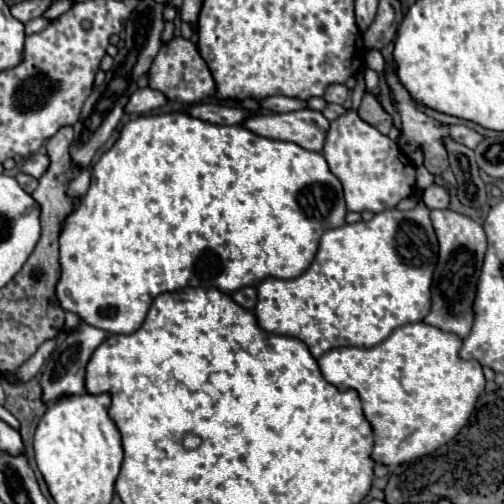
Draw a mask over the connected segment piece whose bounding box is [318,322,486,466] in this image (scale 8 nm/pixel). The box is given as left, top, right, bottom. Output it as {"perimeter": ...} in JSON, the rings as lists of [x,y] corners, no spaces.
{"perimeter":[[[414,322],[396,328],[390,338],[386,338],[374,348],[340,348],[330,350],[318,358],[322,376],[330,384],[340,390],[354,388],[360,394],[364,414],[376,434],[372,458],[378,464],[396,466],[432,454],[436,448],[452,440],[456,432],[460,432],[460,428],[464,428],[476,406],[478,396],[484,392],[486,378],[478,360],[460,358],[460,346],[462,340],[456,334],[444,332],[424,322]]]}

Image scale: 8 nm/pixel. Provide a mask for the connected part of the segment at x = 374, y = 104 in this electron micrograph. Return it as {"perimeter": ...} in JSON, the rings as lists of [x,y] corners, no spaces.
{"perimeter":[[[370,92],[364,94],[362,104],[358,108],[358,114],[364,122],[372,124],[376,130],[380,130],[382,134],[388,134],[392,128],[392,116],[384,110],[384,106],[378,102],[378,98]]]}

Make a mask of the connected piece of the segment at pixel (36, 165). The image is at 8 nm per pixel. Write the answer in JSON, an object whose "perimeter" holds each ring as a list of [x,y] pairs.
{"perimeter":[[[40,152],[28,156],[28,158],[24,160],[22,170],[24,170],[26,174],[34,176],[34,178],[40,178],[40,176],[48,170],[48,156],[46,156],[46,154],[40,154]]]}

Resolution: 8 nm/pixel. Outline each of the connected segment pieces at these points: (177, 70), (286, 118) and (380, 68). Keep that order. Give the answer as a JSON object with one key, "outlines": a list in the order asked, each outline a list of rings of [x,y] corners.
{"outlines":[[[[182,36],[174,38],[172,42],[168,42],[160,48],[148,74],[150,74],[150,86],[154,90],[160,90],[162,94],[166,94],[168,100],[174,100],[174,102],[180,102],[186,106],[198,104],[216,94],[216,84],[214,84],[214,78],[206,66],[206,62],[198,54],[196,46]]],[[[296,110],[286,114],[258,114],[244,122],[244,126],[260,136],[294,142],[306,150],[322,152],[330,122],[318,110]]],[[[368,50],[364,60],[366,68],[376,70],[378,74],[384,74],[384,58],[378,50]]]]}

